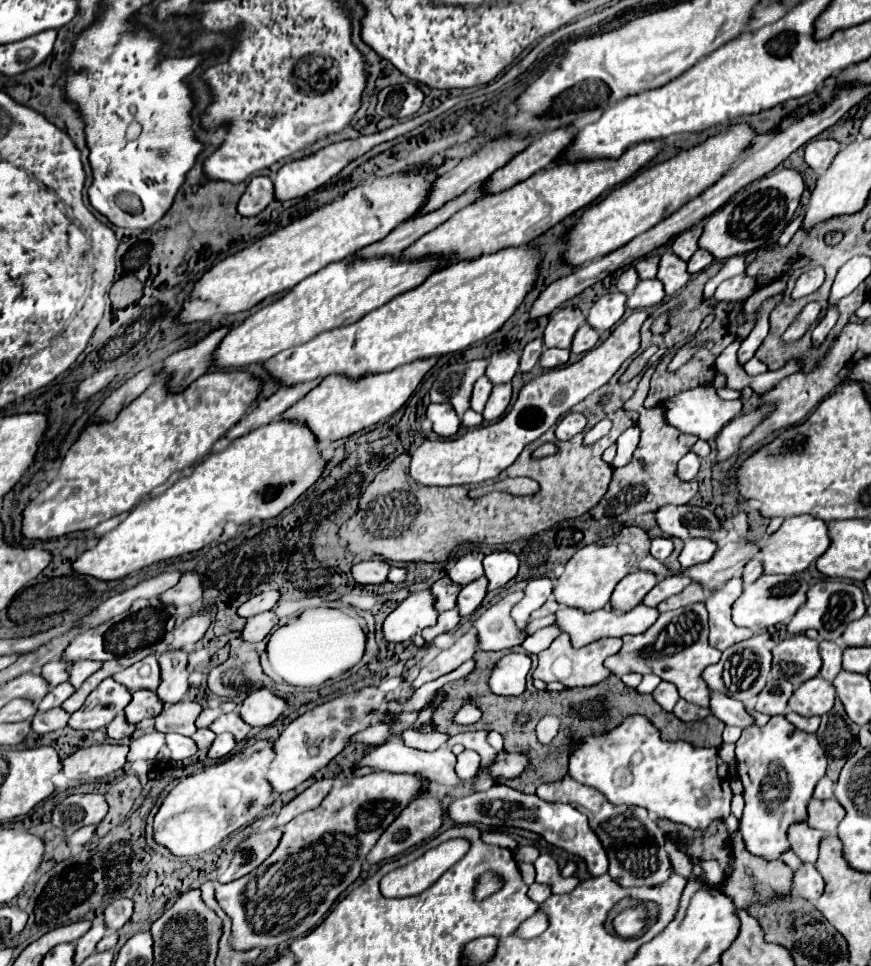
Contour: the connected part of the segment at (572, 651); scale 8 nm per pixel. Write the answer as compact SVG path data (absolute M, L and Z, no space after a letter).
M562 632L546 650L538 654L538 668L534 670L534 678L540 678L544 682L562 682L566 688L574 686L592 686L596 682L602 682L610 676L608 668L604 666L604 660L610 654L616 654L620 650L622 640L620 638L600 638L584 648L574 648L568 640L568 636Z

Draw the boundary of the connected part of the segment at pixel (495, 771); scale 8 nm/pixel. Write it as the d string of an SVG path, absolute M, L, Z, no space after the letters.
M500 750L496 754L496 760L488 766L488 774L492 782L498 782L500 778L504 780L514 780L518 778L526 768L530 766L530 760L522 752L504 752Z

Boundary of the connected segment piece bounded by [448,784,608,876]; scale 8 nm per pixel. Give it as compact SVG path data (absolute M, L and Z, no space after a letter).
M494 784L490 790L474 792L464 798L454 800L448 806L448 816L456 824L476 824L476 826L514 826L524 828L530 832L536 832L544 836L550 844L564 848L566 852L584 858L588 872L592 876L602 876L608 872L608 856L602 848L602 842L588 826L586 816L576 810L570 804L552 804L546 800L540 800L536 794L524 794L518 792L506 784Z

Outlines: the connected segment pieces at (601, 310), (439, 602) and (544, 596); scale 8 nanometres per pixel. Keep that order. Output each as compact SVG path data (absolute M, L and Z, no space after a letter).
M622 292L606 294L598 302L594 302L594 306L590 308L588 324L602 334L622 318L624 310L626 310L626 296Z
M442 576L440 580L436 580L430 588L430 592L434 594L436 602L434 602L434 608L436 612L444 612L444 610L450 610L456 606L456 596L460 592L462 586L454 584L448 576Z
M534 578L534 580L530 580L526 590L524 590L524 598L512 610L512 618L516 620L516 624L518 626L526 624L530 614L534 610L538 610L548 600L550 594L552 594L550 578Z

